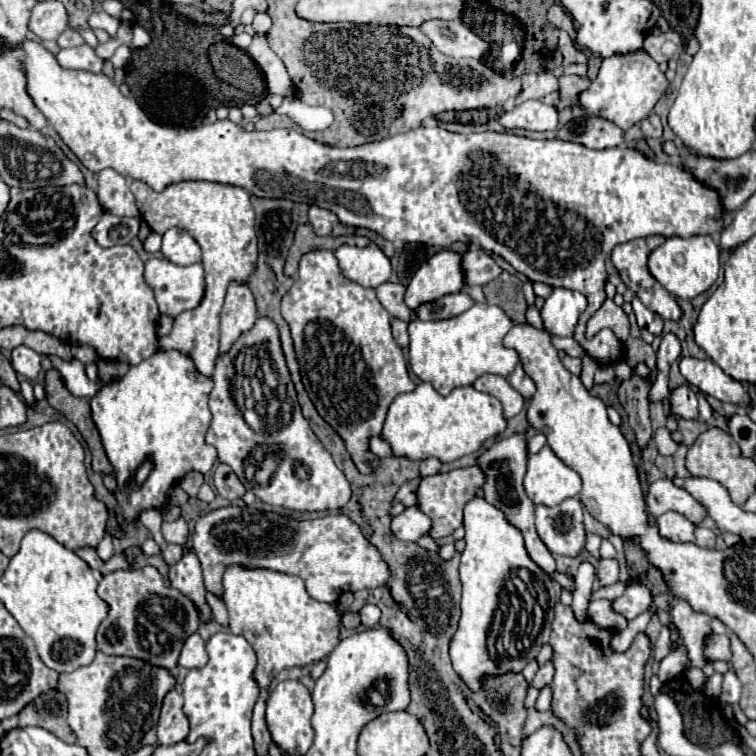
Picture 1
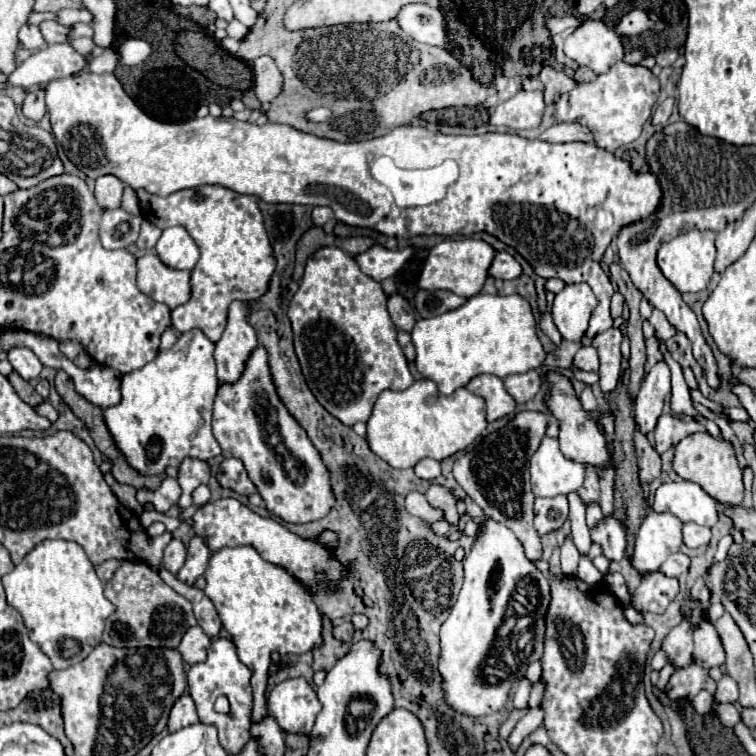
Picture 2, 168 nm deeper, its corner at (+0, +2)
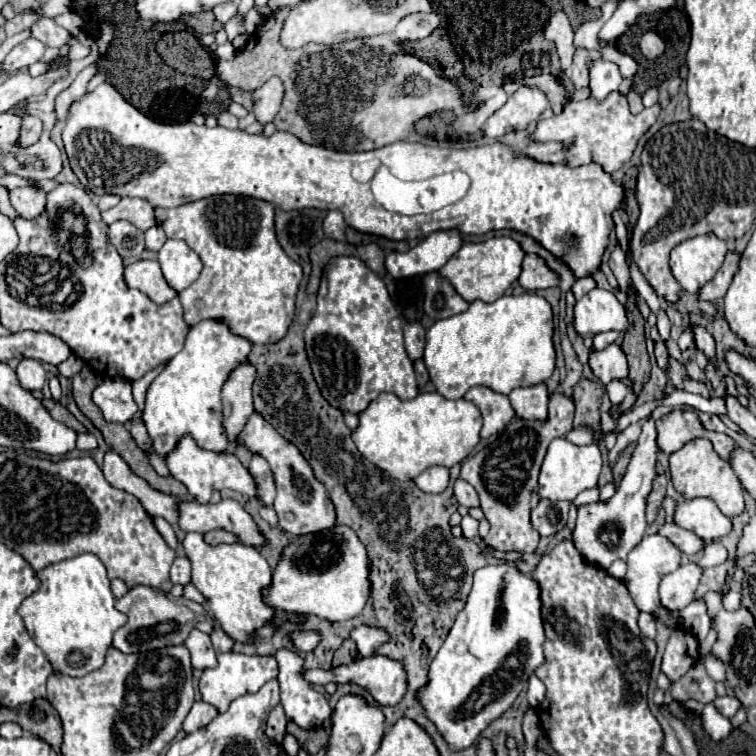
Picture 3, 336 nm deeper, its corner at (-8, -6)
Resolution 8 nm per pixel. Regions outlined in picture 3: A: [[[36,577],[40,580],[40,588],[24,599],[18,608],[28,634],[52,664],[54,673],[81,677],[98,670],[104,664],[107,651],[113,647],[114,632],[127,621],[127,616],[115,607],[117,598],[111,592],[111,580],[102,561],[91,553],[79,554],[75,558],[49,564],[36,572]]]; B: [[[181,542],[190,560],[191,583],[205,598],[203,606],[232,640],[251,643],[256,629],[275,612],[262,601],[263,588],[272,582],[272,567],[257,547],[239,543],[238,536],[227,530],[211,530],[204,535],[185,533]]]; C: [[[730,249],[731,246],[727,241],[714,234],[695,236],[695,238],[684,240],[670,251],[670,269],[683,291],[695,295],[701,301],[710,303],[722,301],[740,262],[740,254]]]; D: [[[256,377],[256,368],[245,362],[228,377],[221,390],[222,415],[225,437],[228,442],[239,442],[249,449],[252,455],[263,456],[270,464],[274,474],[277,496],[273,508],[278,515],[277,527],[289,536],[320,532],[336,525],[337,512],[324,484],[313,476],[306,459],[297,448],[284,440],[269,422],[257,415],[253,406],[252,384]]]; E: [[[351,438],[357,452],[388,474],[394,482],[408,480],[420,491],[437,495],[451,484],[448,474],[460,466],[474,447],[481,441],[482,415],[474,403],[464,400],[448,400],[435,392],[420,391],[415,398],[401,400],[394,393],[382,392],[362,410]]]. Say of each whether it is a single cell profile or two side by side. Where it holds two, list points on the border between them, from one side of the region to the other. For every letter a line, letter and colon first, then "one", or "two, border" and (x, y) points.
A: one
B: two, border (203, 535), (203, 538), (211, 544), (222, 542), (238, 543)
C: two, border (729, 249), (715, 274), (697, 291), (696, 295)
D: two, border (254, 413), (243, 425), (238, 441)
E: two, border (450, 470), (443, 465), (430, 465), (412, 482)

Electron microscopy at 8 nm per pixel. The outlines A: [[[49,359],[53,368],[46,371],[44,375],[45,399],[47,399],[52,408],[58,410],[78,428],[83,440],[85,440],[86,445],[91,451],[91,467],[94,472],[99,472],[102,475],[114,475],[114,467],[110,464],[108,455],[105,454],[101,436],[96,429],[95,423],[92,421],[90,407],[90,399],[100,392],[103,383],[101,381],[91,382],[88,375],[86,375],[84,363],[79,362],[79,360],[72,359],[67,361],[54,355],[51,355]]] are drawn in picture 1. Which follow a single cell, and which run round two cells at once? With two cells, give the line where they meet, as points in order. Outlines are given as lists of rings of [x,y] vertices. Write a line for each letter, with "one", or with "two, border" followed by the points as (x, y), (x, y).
A: two, border (53, 368), (59, 373), (65, 387), (72, 394), (89, 399)

